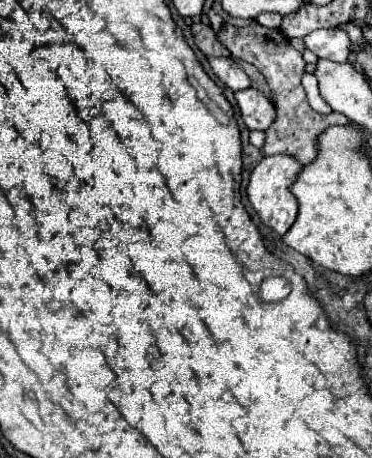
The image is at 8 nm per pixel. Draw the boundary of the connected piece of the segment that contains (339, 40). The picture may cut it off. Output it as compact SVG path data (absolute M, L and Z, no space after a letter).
M321 28L303 38L305 46L319 58L329 58L333 62L347 62L349 56L349 36L339 28Z

